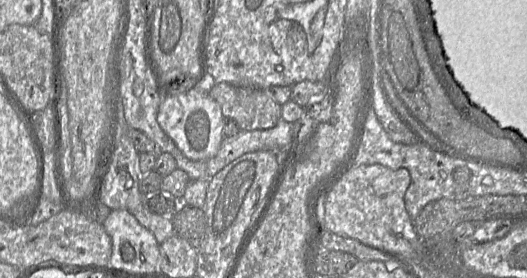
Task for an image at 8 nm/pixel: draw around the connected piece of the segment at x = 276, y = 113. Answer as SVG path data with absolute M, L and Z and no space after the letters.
M220 82L214 85L209 95L220 105L224 118L234 120L241 130L269 129L281 119L281 105L269 97L264 89L248 89Z

